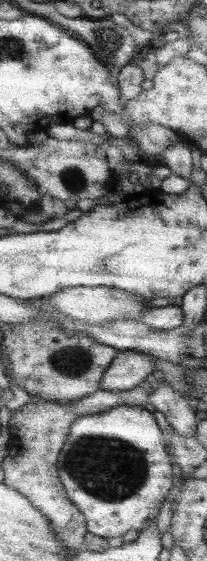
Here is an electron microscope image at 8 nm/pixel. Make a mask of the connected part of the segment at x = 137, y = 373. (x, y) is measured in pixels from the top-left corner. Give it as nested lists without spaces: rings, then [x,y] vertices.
[[[126,350],[118,353],[104,377],[102,377],[103,391],[124,392],[135,390],[154,371],[154,359],[144,353]]]

